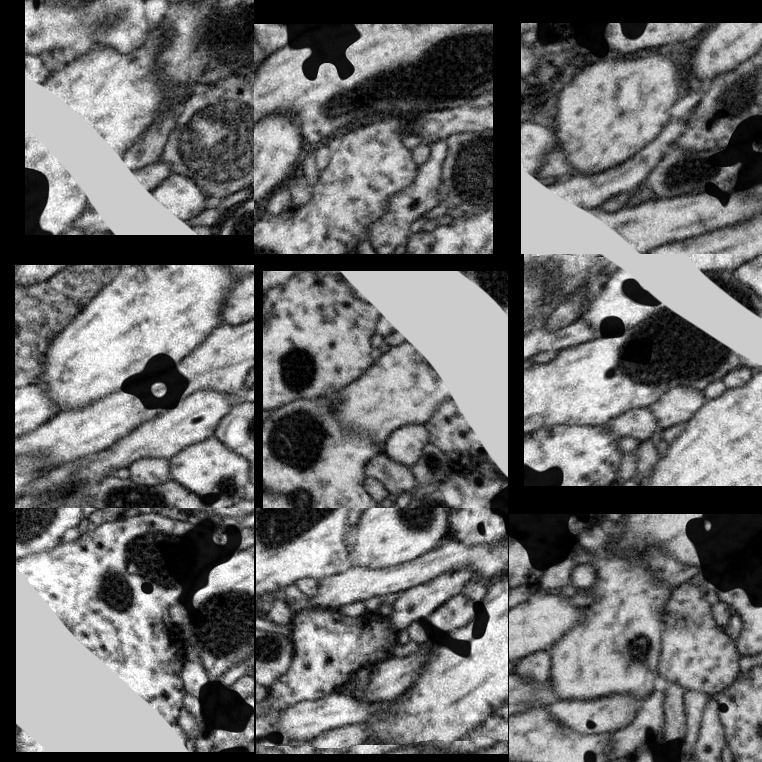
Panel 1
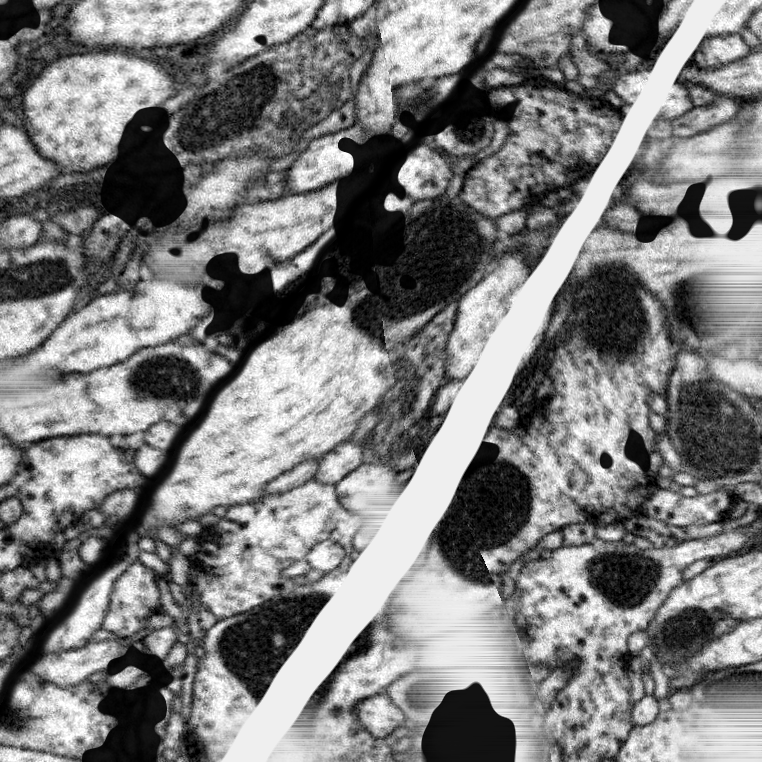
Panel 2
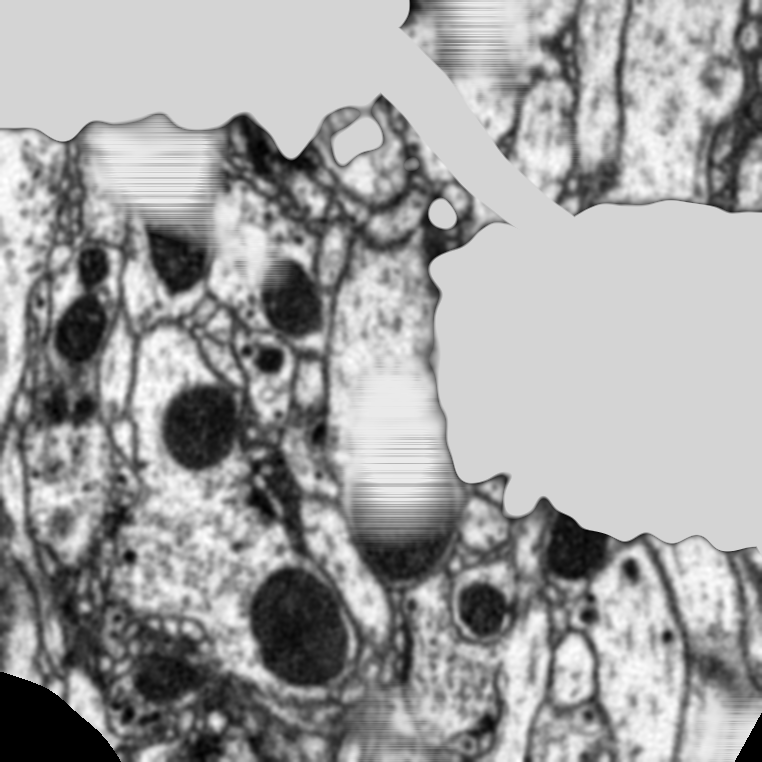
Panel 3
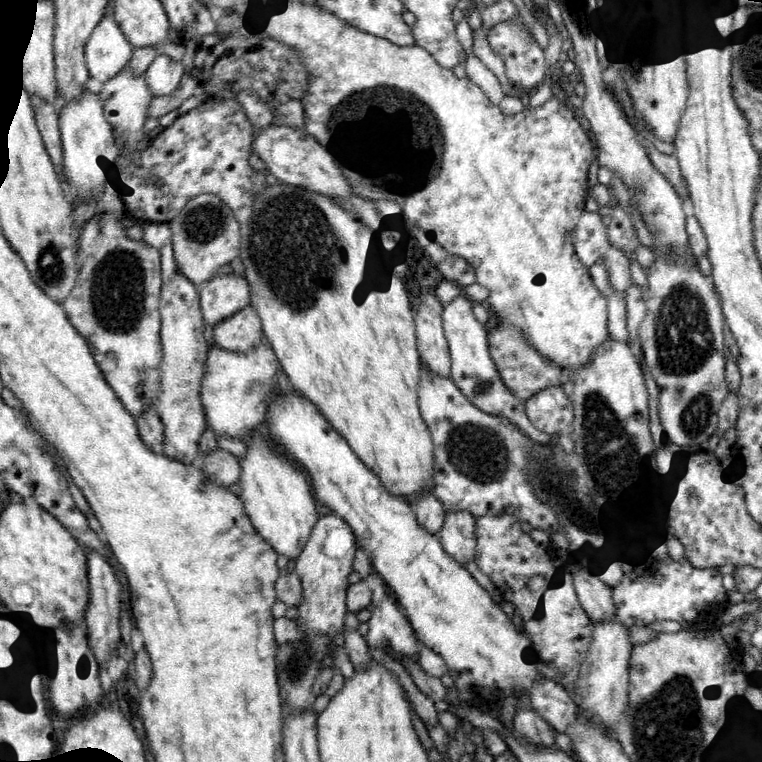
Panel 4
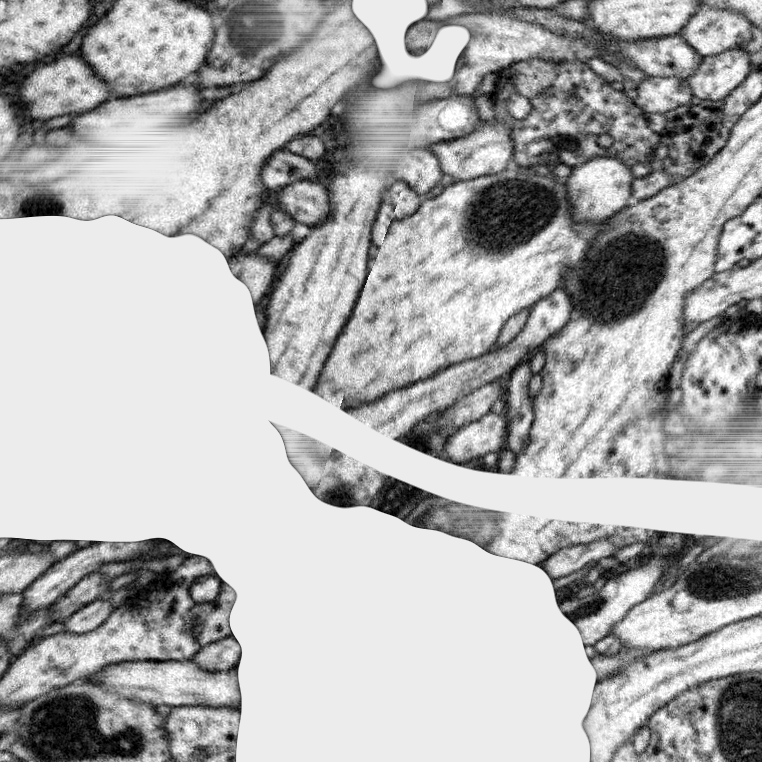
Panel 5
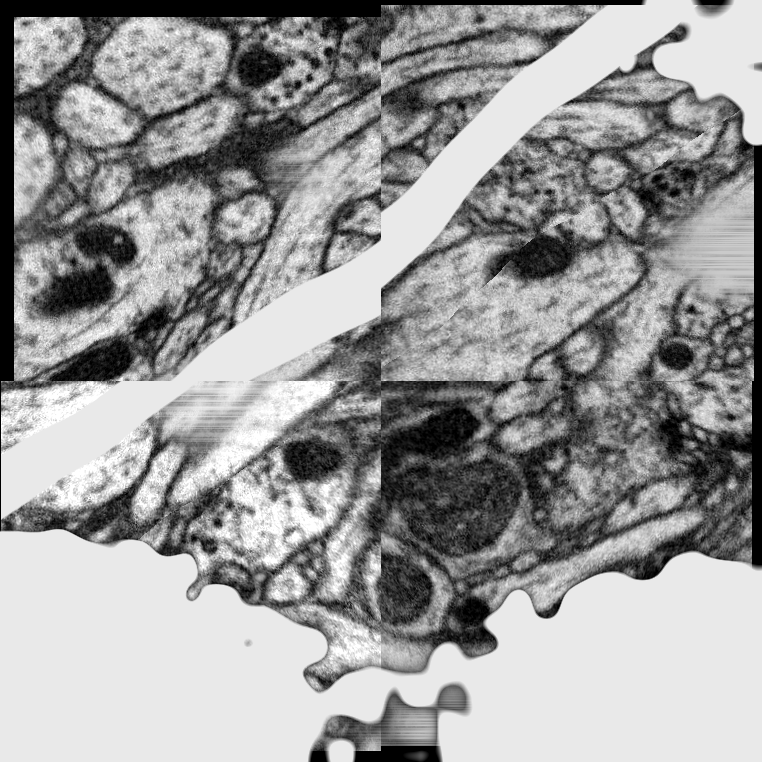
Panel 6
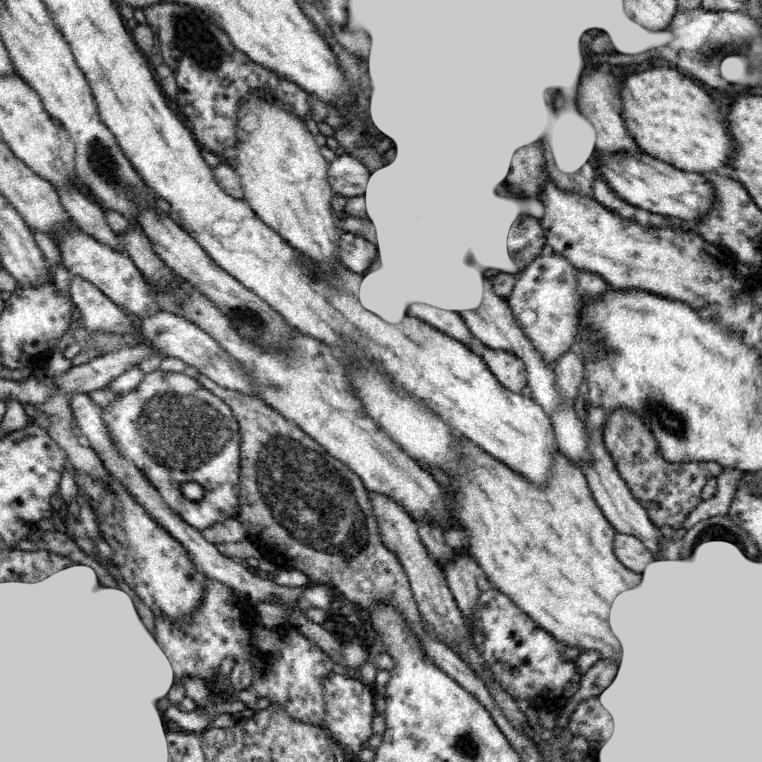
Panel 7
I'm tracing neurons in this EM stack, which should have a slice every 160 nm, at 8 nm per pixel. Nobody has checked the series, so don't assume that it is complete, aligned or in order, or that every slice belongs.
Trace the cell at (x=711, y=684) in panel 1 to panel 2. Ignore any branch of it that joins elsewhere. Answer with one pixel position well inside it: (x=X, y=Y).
(x=138, y=597)

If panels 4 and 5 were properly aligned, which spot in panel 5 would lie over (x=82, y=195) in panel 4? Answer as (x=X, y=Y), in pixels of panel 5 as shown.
(x=536, y=18)

